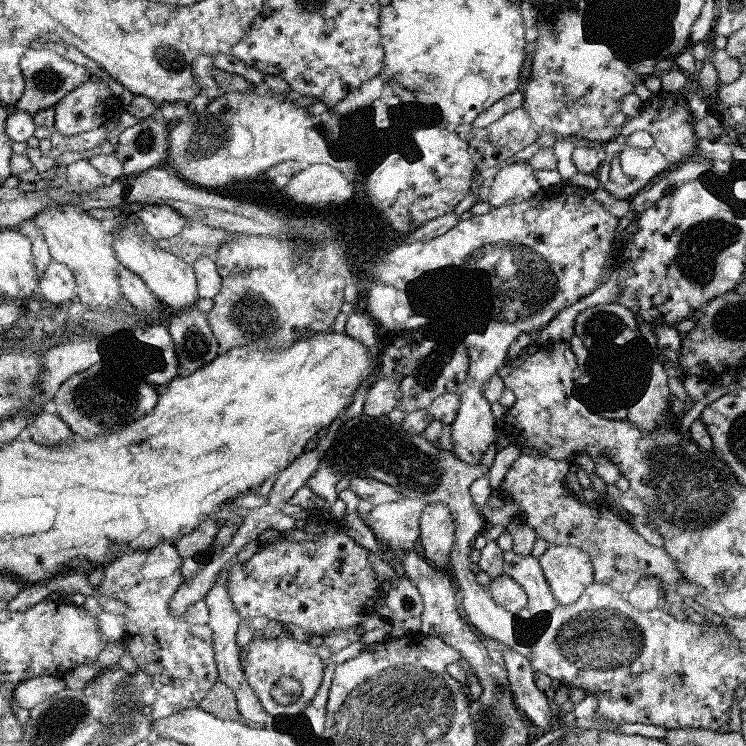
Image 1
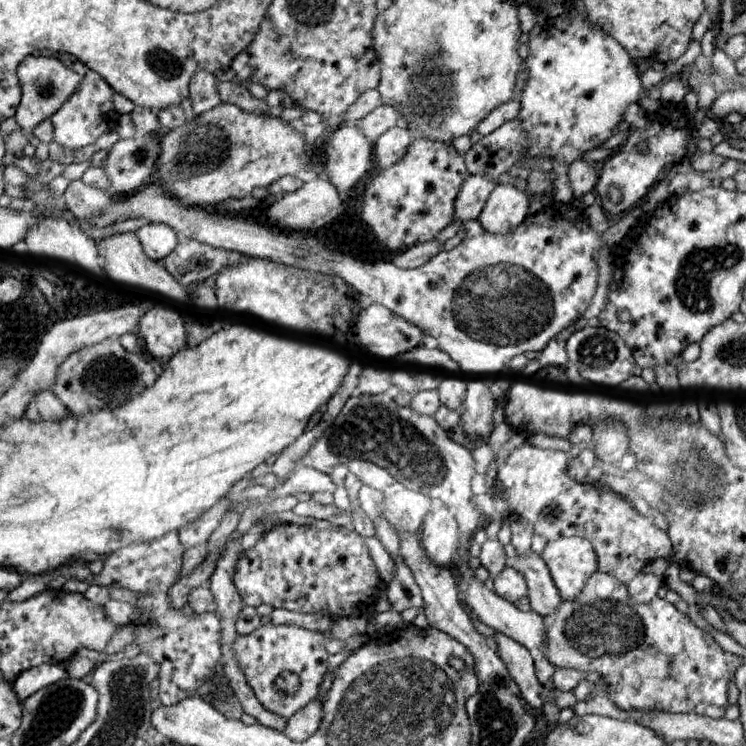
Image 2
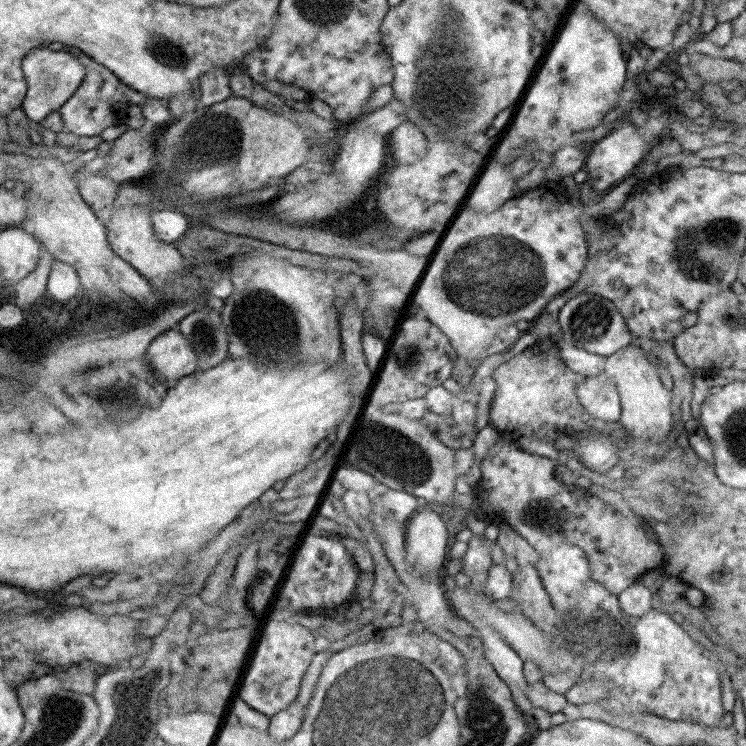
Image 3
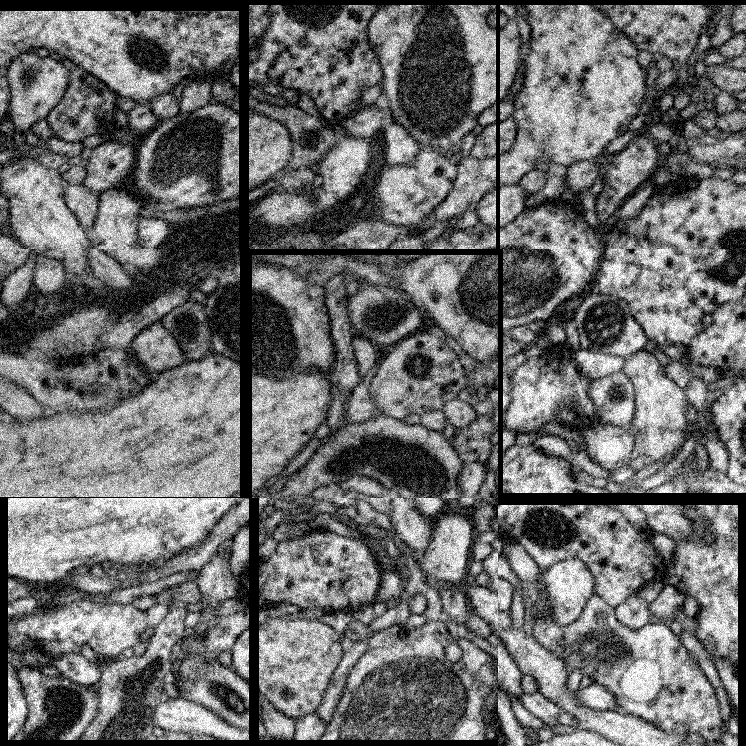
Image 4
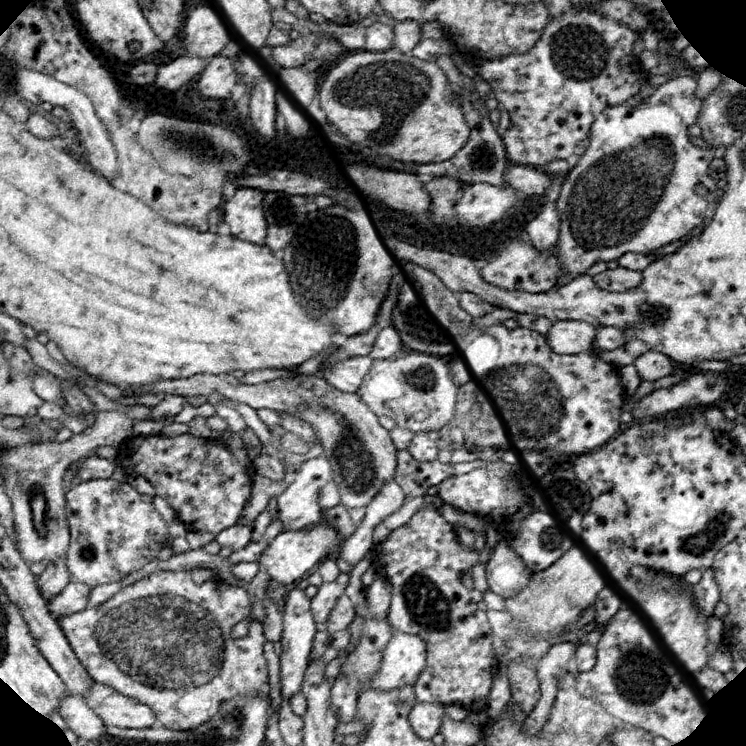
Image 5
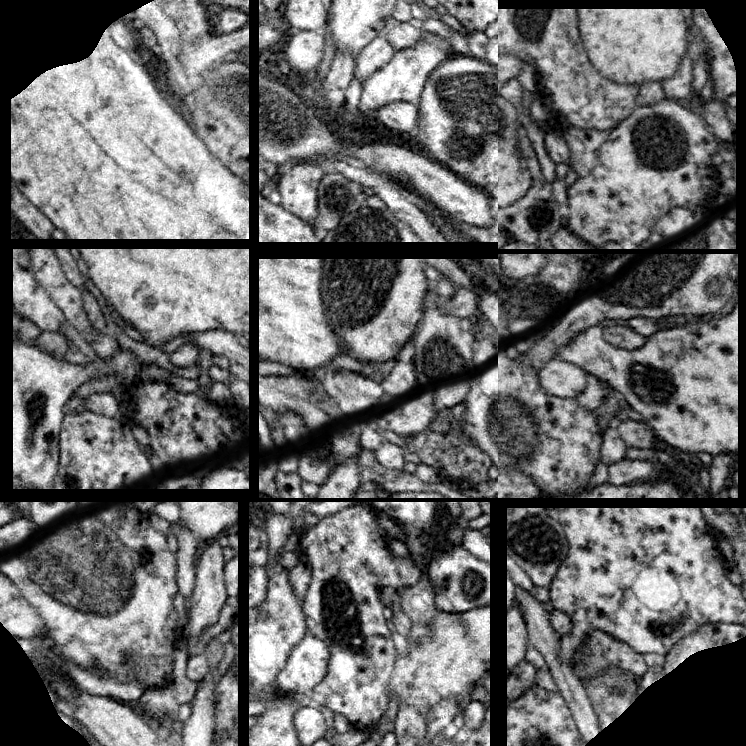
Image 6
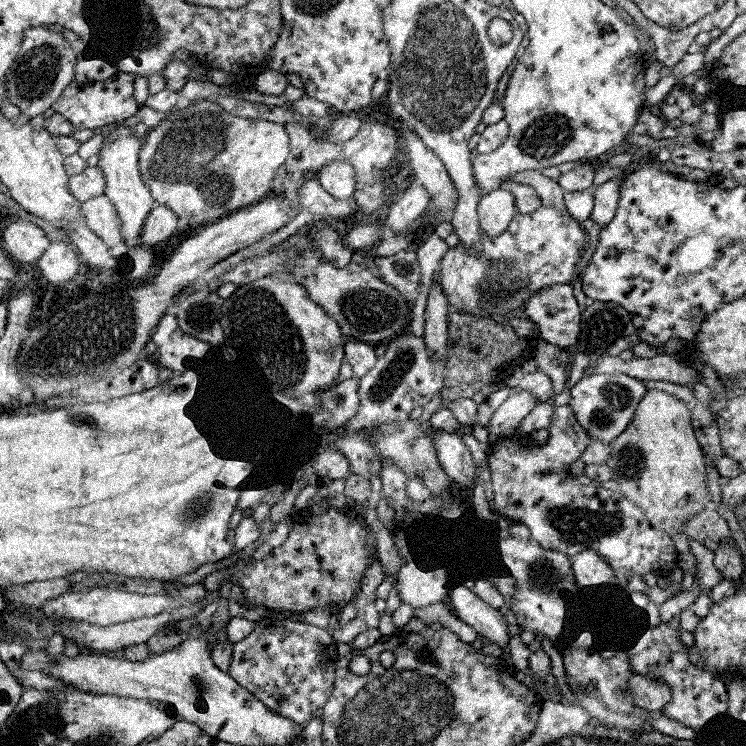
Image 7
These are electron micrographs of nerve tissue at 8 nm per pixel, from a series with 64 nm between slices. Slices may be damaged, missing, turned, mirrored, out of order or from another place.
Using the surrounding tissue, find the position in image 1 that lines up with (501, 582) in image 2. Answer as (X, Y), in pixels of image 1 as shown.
(500, 589)

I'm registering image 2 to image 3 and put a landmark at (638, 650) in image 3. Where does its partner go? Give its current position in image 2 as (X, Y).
(646, 642)

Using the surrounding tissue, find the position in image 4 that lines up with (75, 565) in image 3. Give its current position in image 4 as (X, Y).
(75, 554)

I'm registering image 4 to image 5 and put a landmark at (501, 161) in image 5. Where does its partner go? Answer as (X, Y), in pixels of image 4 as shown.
(327, 128)

